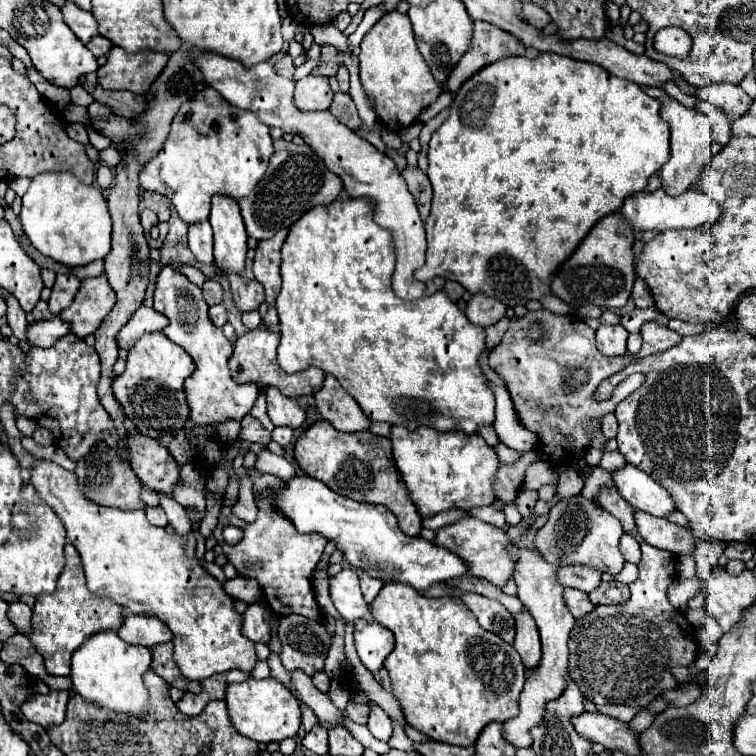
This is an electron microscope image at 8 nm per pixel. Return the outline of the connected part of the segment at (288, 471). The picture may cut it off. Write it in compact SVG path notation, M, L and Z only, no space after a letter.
M262 449L256 457L256 463L252 467L252 471L258 471L258 473L272 473L276 477L280 477L282 481L288 481L292 479L296 473L294 473L294 467L282 457L282 455L276 455L268 449Z

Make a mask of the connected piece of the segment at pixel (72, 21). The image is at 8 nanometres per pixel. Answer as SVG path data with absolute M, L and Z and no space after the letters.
M64 1L62 15L64 15L64 23L76 33L76 37L82 43L88 43L94 35L98 35L98 25L92 13L78 9L78 5L74 5L72 1Z

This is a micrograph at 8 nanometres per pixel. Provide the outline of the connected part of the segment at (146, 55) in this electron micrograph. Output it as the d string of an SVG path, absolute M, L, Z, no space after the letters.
M112 47L108 63L98 69L98 83L102 89L126 89L138 95L148 93L150 85L162 73L168 63L166 53L138 51L126 53L120 47Z

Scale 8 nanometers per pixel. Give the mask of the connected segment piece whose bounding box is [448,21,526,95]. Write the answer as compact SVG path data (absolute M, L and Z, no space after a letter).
M474 23L474 37L472 37L472 49L462 57L462 61L456 65L448 79L448 91L454 95L462 87L464 81L468 81L478 69L484 69L492 61L500 61L512 55L524 55L526 47L508 31L502 31L500 27L492 23Z

